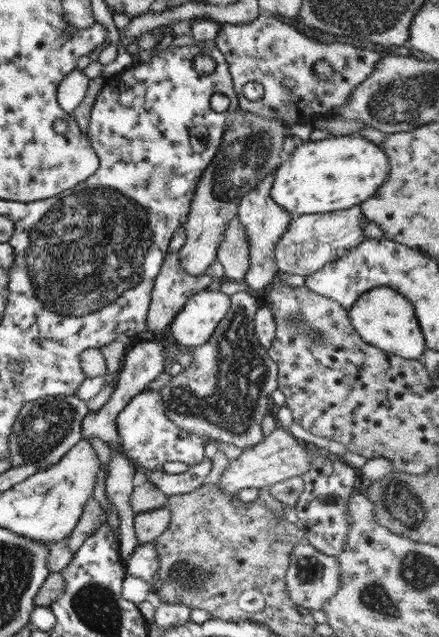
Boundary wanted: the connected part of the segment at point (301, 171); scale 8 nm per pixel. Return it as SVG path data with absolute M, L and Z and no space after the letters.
M357 134L324 138L320 141L305 140L297 145L273 171L269 196L275 204L289 213L291 218L306 214L321 214L358 206L367 197L376 194L380 184L386 179L389 165L383 149Z

